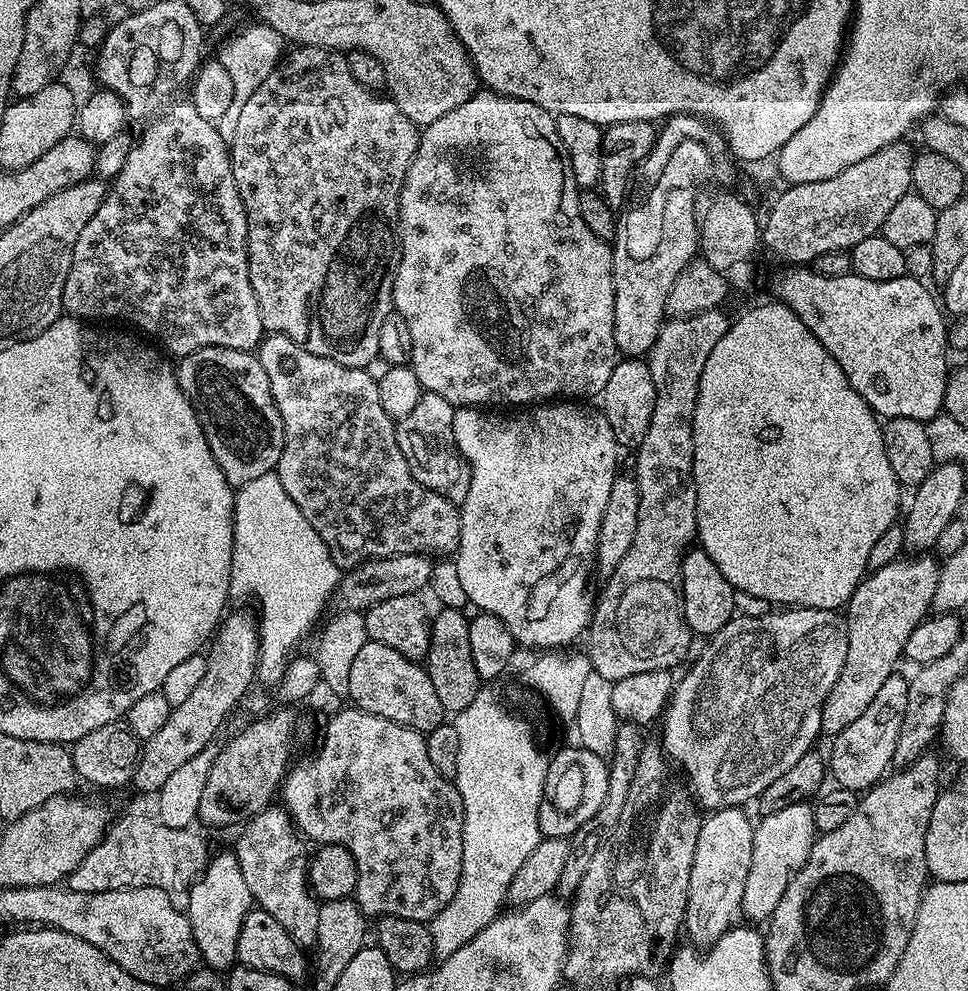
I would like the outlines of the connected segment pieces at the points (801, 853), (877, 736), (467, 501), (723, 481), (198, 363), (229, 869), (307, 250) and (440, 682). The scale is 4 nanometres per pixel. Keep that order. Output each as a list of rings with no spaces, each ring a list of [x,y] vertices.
[[[807,803],[786,806],[786,810],[767,813],[763,819],[764,821],[761,824],[757,823],[754,828],[754,846],[750,854],[750,874],[746,874],[746,890],[742,890],[742,913],[752,920],[767,922],[771,920],[778,902],[782,902],[782,894],[786,894],[786,886],[806,862],[818,833],[814,814]]]
[[[900,675],[886,678],[874,702],[870,702],[860,717],[850,722],[850,726],[846,726],[846,730],[842,730],[831,741],[832,757],[827,757],[826,764],[831,779],[833,776],[836,779],[833,781],[839,787],[860,794],[885,779],[894,758],[894,746],[898,746],[898,730],[902,730],[902,718],[906,718],[909,677]]]
[[[540,402],[523,410],[512,410],[509,416],[499,416],[496,410],[481,410],[476,406],[460,406],[454,414],[454,436],[458,450],[470,470],[470,494],[466,494],[460,510],[460,545],[454,553],[458,568],[459,581],[466,592],[468,604],[480,612],[494,614],[510,630],[517,645],[540,650],[560,650],[563,644],[585,635],[594,611],[593,597],[584,596],[588,592],[588,579],[594,576],[596,562],[596,543],[598,526],[602,522],[602,510],[606,510],[606,501],[610,499],[610,486],[614,486],[618,469],[616,469],[616,452],[618,445],[610,422],[606,422],[599,407],[587,408],[584,402]]]
[[[779,302],[760,304],[731,321],[727,334],[718,346],[710,350],[702,378],[698,386],[698,398],[694,406],[694,454],[692,477],[696,483],[696,534],[702,551],[722,570],[722,578],[730,582],[737,593],[753,596],[756,600],[769,600],[772,606],[797,608],[831,608],[840,610],[848,603],[854,590],[866,575],[870,546],[886,534],[891,524],[897,523],[896,511],[900,508],[902,485],[890,470],[890,458],[886,458],[884,429],[872,407],[850,386],[842,366],[834,362],[832,355],[806,330],[802,321],[787,306]]]
[[[203,348],[183,357],[178,364],[180,389],[188,395],[198,422],[206,434],[206,442],[229,484],[239,486],[262,478],[262,474],[275,469],[284,445],[284,427],[278,406],[270,394],[270,378],[262,370],[259,355],[233,348]]]
[[[231,851],[220,852],[217,856],[215,853],[188,893],[190,902],[186,915],[190,930],[194,930],[194,942],[198,942],[200,959],[207,967],[221,974],[227,973],[237,963],[238,934],[246,914],[254,904],[250,886],[246,886],[246,878],[242,878],[238,858]]]
[[[334,48],[295,49],[292,57],[285,59],[277,66],[262,86],[255,90],[242,106],[234,144],[230,148],[234,182],[238,186],[238,194],[244,203],[248,219],[248,269],[250,270],[250,286],[254,286],[254,294],[258,298],[258,314],[262,318],[265,333],[285,336],[298,346],[310,350],[310,354],[318,354],[322,358],[330,358],[342,366],[351,368],[368,368],[371,360],[379,357],[378,333],[382,330],[382,322],[391,312],[392,291],[396,267],[400,261],[400,191],[406,178],[406,170],[416,153],[420,141],[420,132],[394,101],[384,94],[377,94],[354,82],[354,74],[350,74],[348,57]]]
[[[444,608],[431,617],[430,623],[432,641],[428,647],[426,671],[445,713],[454,714],[468,706],[480,690],[480,679],[470,653],[469,617],[462,610]]]

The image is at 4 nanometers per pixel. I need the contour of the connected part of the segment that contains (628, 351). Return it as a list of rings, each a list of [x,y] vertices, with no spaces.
[[[648,208],[625,211],[619,217],[611,249],[616,350],[628,358],[644,358],[665,323],[674,278],[697,255],[698,224],[648,224]]]

